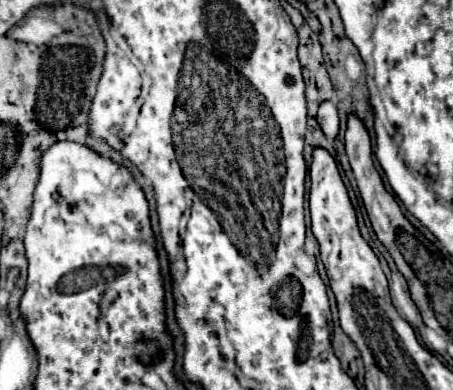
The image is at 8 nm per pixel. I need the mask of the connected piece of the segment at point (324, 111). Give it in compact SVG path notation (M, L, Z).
M331 101L321 103L319 113L317 113L317 121L319 121L327 139L333 141L339 135L339 115L337 115L337 107Z

